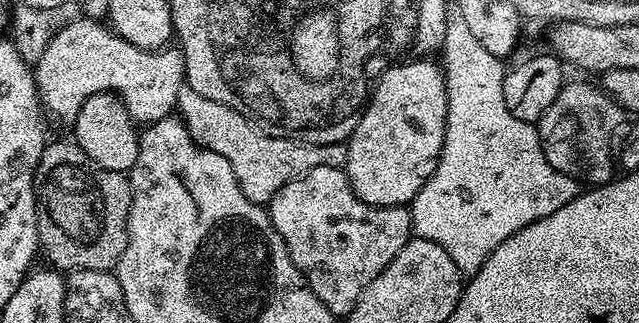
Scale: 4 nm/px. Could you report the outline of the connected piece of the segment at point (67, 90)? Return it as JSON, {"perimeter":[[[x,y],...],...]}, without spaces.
{"perimeter":[[[73,17],[54,33],[33,67],[33,79],[48,118],[65,129],[72,128],[83,101],[100,91],[121,96],[133,122],[148,125],[174,114],[179,89],[185,84],[185,58],[176,46],[148,51],[123,41],[104,22]]]}

